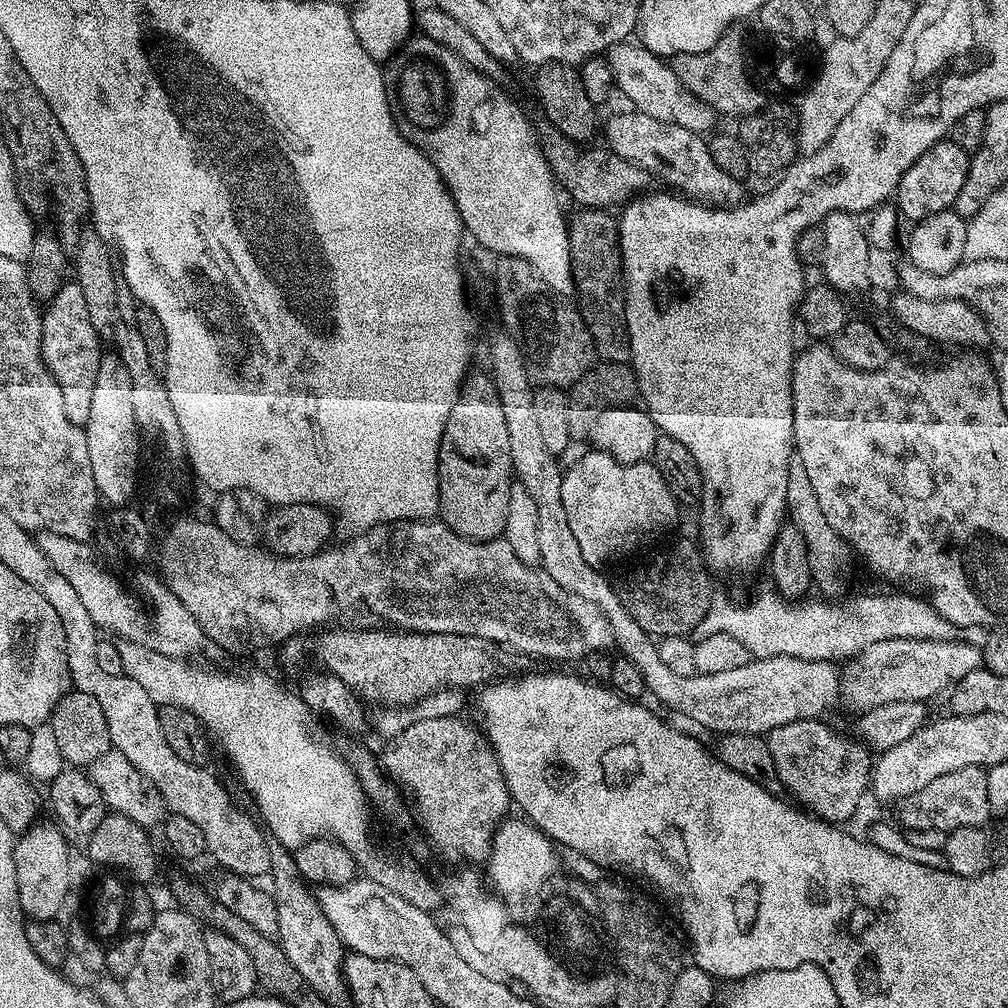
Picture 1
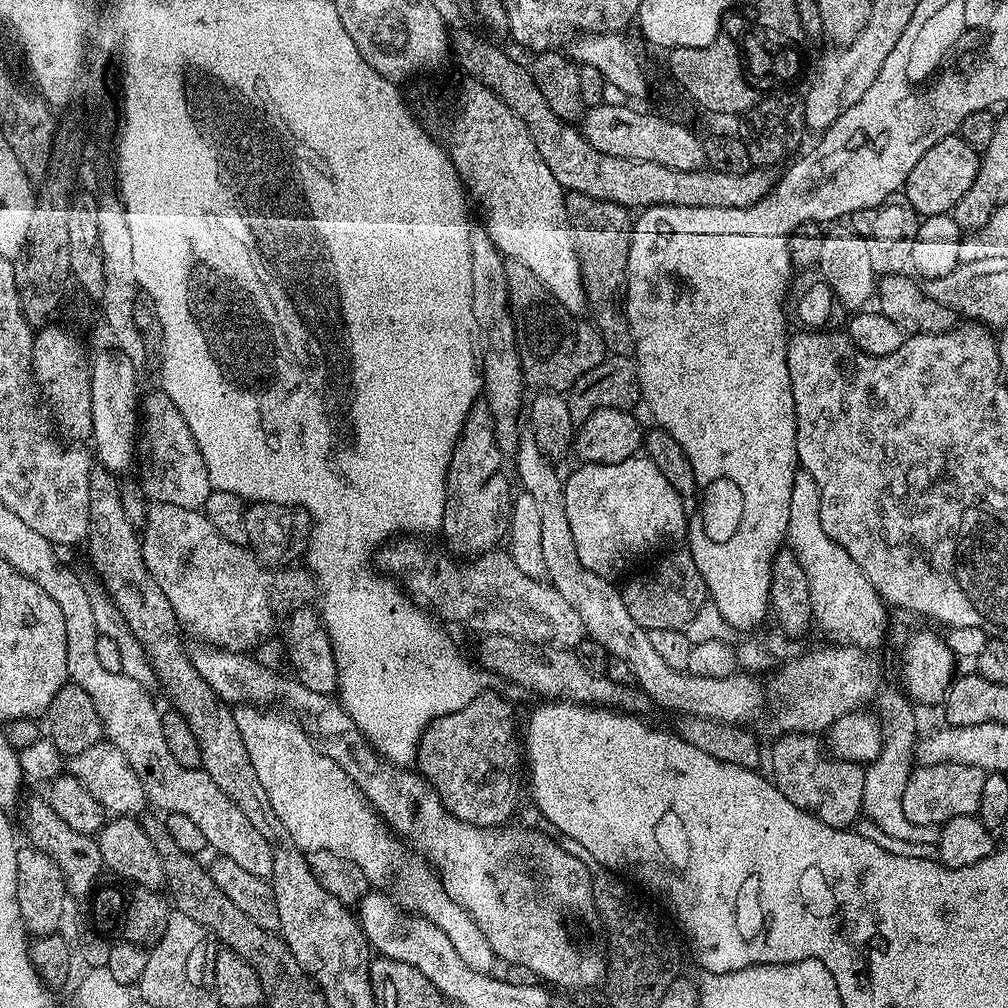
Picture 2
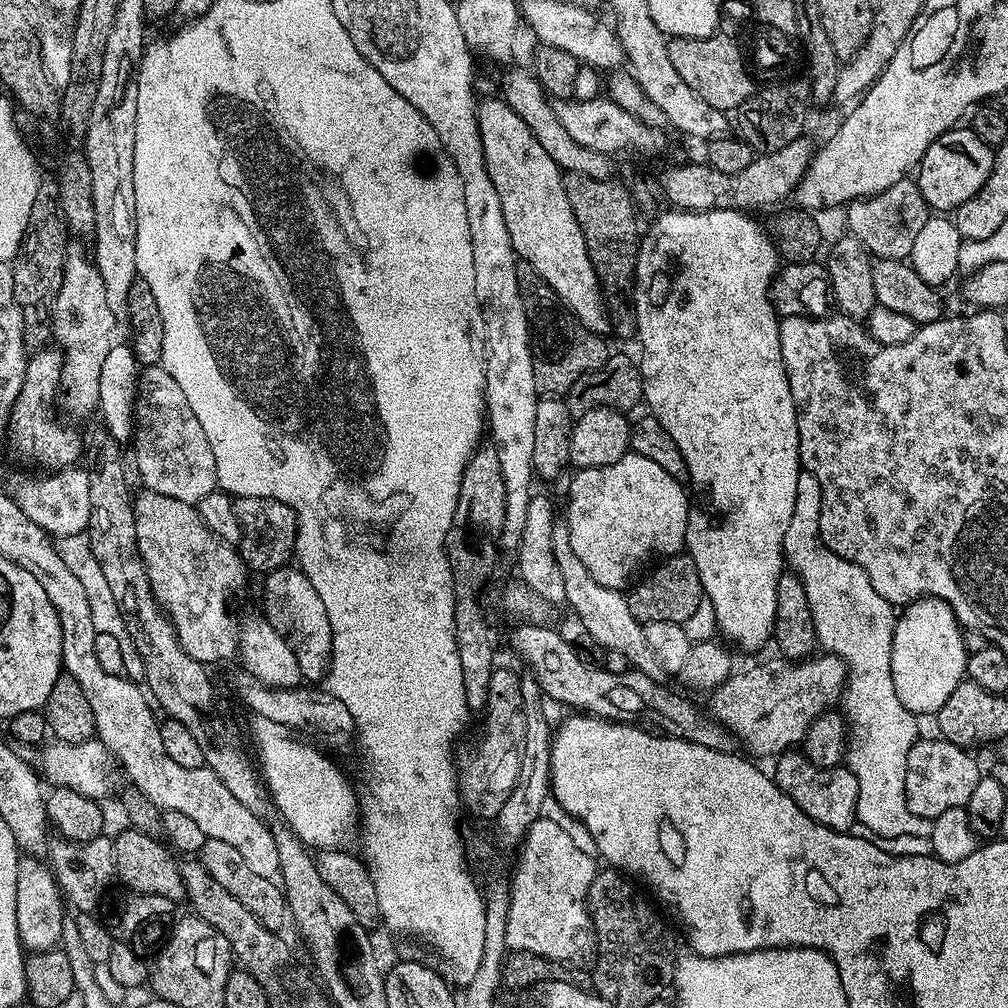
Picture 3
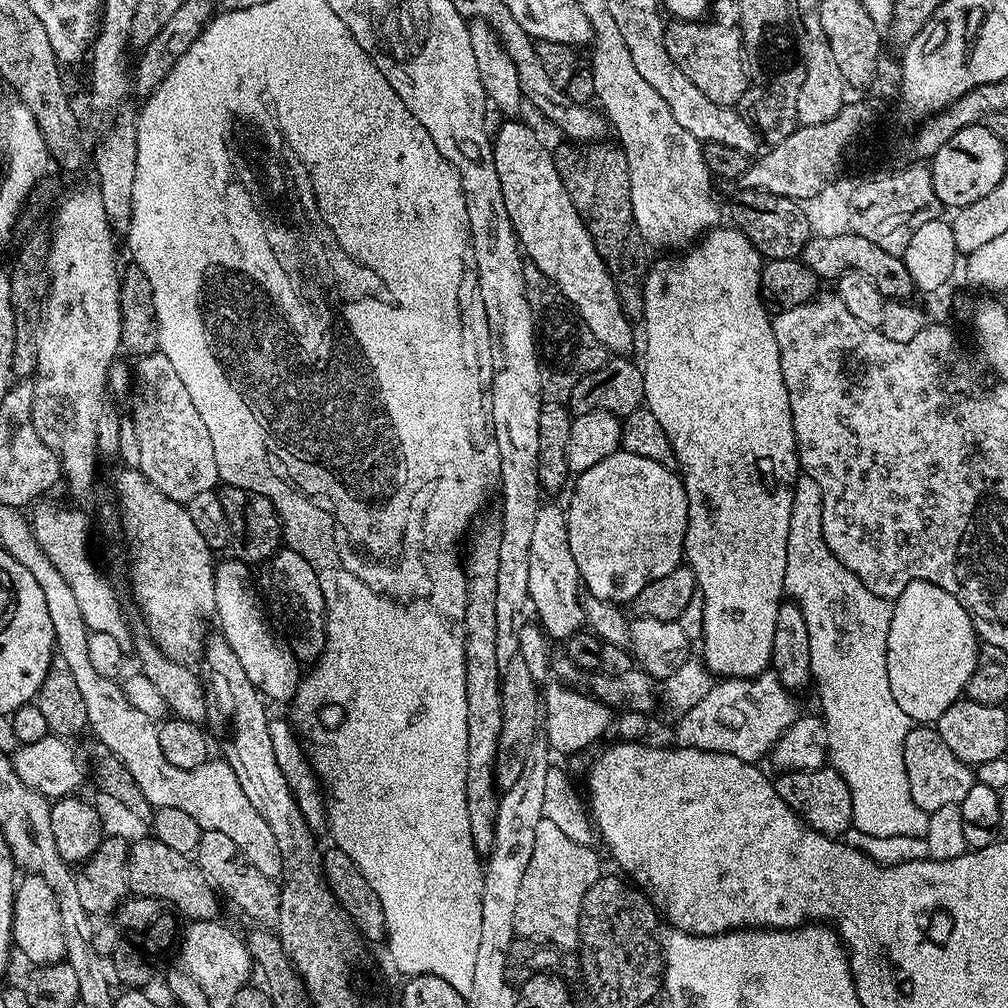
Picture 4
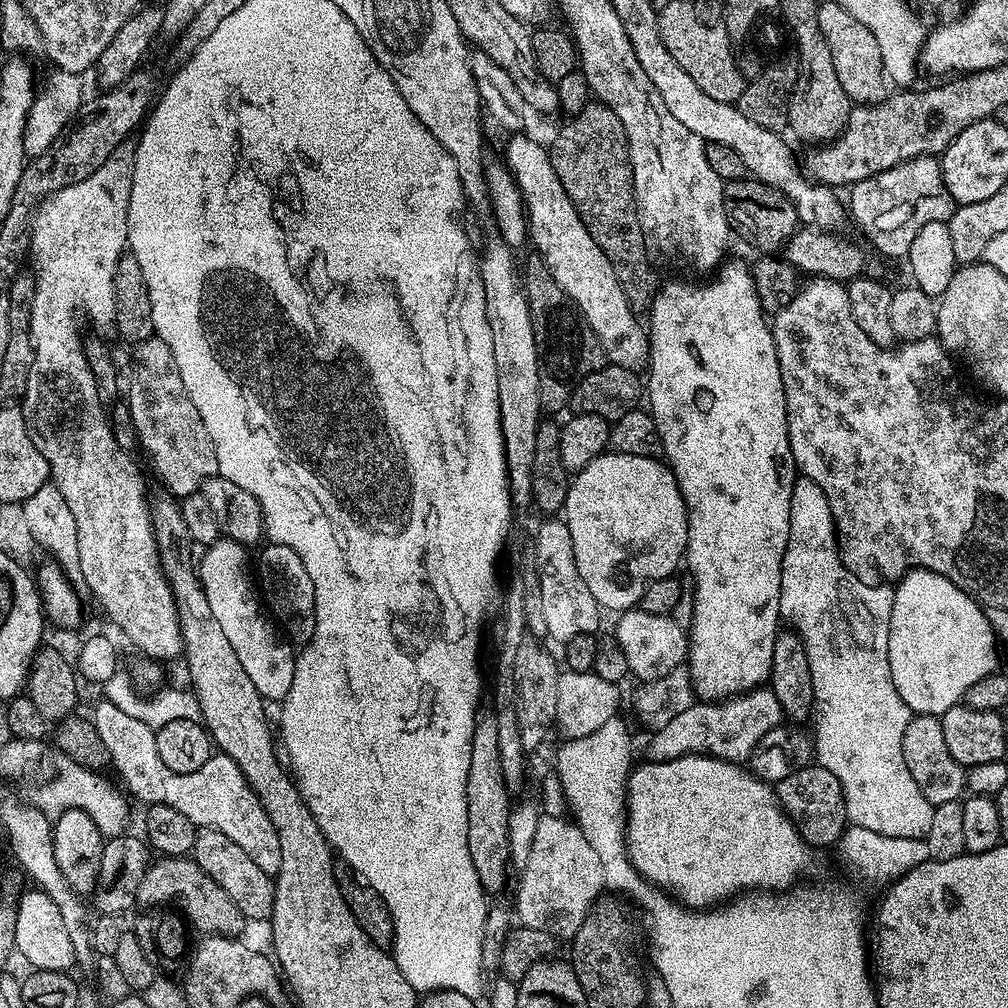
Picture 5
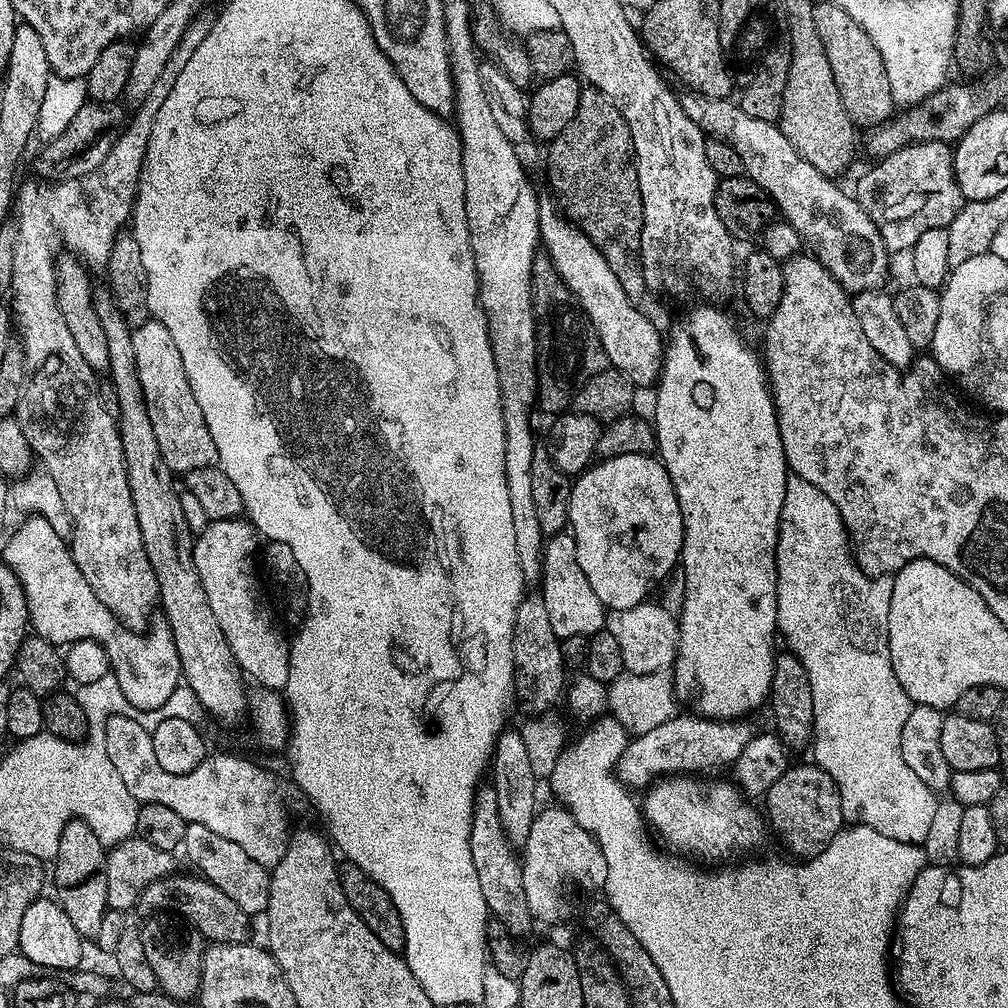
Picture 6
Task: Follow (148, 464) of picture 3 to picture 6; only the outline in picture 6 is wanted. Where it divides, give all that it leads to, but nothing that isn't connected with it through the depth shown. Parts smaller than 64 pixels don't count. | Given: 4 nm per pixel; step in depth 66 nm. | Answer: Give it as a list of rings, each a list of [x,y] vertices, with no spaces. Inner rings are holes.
[[[149,319],[144,325],[133,328],[132,337],[134,358],[138,366],[138,382],[142,384],[142,398],[150,416],[150,426],[154,426],[154,438],[158,438],[158,450],[162,450],[162,458],[166,458],[166,466],[170,466],[173,474],[183,474],[195,468],[213,467],[217,463],[214,438],[210,438],[202,406],[198,406],[194,399],[194,390],[190,390],[190,382],[182,366],[182,354],[178,354],[178,345],[174,342],[170,330],[166,330],[162,322]]]

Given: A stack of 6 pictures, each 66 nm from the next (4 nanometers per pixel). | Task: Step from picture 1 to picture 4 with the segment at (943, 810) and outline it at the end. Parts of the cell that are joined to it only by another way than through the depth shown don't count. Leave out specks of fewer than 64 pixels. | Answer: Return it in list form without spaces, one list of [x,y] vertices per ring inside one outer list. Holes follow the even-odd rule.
[[[912,726],[905,740],[906,776],[909,778],[910,798],[922,812],[933,812],[941,806],[960,804],[966,794],[970,794],[974,783],[973,769],[942,742],[942,738],[932,726]]]

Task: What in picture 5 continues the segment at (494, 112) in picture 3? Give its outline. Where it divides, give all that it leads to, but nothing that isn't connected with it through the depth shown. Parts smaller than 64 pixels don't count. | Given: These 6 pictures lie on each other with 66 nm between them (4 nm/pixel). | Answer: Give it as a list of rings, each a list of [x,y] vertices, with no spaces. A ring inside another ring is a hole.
[[[516,134],[511,137],[508,149],[504,152],[503,163],[516,180],[520,196],[524,199],[526,209],[526,236],[534,247],[535,255],[546,262],[546,266],[552,272],[554,282],[566,290],[566,294],[576,304],[576,309],[586,318],[586,322],[594,330],[598,342],[602,346],[607,363],[617,364],[626,370],[639,373],[648,367],[648,354],[650,351],[650,336],[639,324],[637,313],[626,302],[626,294],[622,294],[622,286],[614,274],[614,266],[610,266],[610,258],[602,254],[602,246],[590,238],[590,230],[582,222],[578,210],[574,210],[574,202],[566,194],[562,182],[558,182],[558,174],[554,174],[554,166],[548,157],[548,148],[540,145],[538,141],[531,140],[525,134]]]

